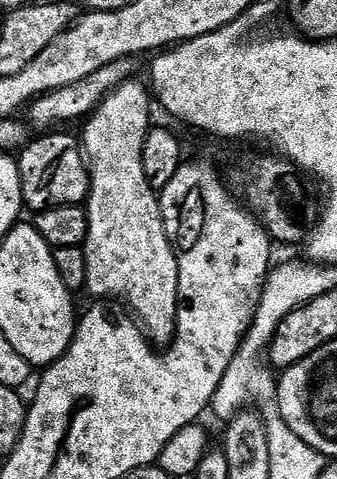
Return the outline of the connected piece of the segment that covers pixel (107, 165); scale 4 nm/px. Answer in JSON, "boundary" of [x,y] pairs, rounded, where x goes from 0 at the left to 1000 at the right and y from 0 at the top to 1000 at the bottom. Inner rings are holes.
{"boundary":[[[412,171],[365,175],[347,190],[326,192],[243,261],[249,267],[240,307],[264,336],[264,399],[252,420],[252,601],[282,618],[332,618],[341,626],[365,626],[427,676],[421,683],[430,687],[433,708],[463,720],[496,722],[519,706],[519,649],[528,645],[531,626],[528,539],[487,474],[475,411],[463,395],[442,388],[424,344],[424,307],[454,259],[445,242],[454,209],[439,186],[427,184]]]}

